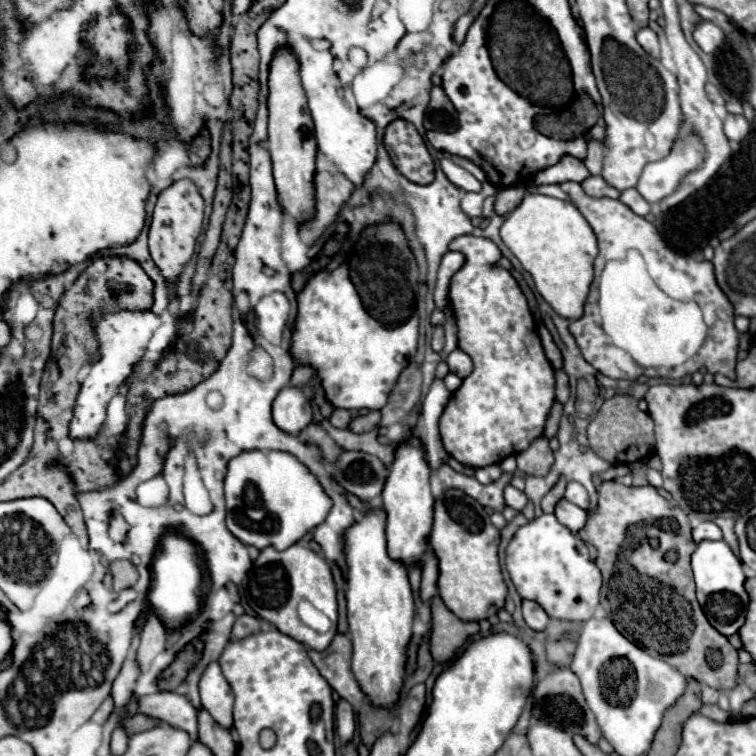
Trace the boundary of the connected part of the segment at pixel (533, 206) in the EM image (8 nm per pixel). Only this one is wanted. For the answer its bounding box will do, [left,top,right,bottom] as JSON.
[501,192,597,320]

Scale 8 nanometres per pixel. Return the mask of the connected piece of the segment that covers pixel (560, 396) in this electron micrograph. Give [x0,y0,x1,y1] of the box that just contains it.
[555,370,569,404]

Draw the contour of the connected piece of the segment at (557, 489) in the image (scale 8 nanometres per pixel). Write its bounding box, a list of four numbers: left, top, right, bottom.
[541,476,567,512]

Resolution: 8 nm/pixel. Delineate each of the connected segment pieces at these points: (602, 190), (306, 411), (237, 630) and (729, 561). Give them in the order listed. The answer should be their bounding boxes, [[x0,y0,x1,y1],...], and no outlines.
[[583,176,621,198],[273,386,313,434],[233,614,259,640],[691,540,749,636]]

